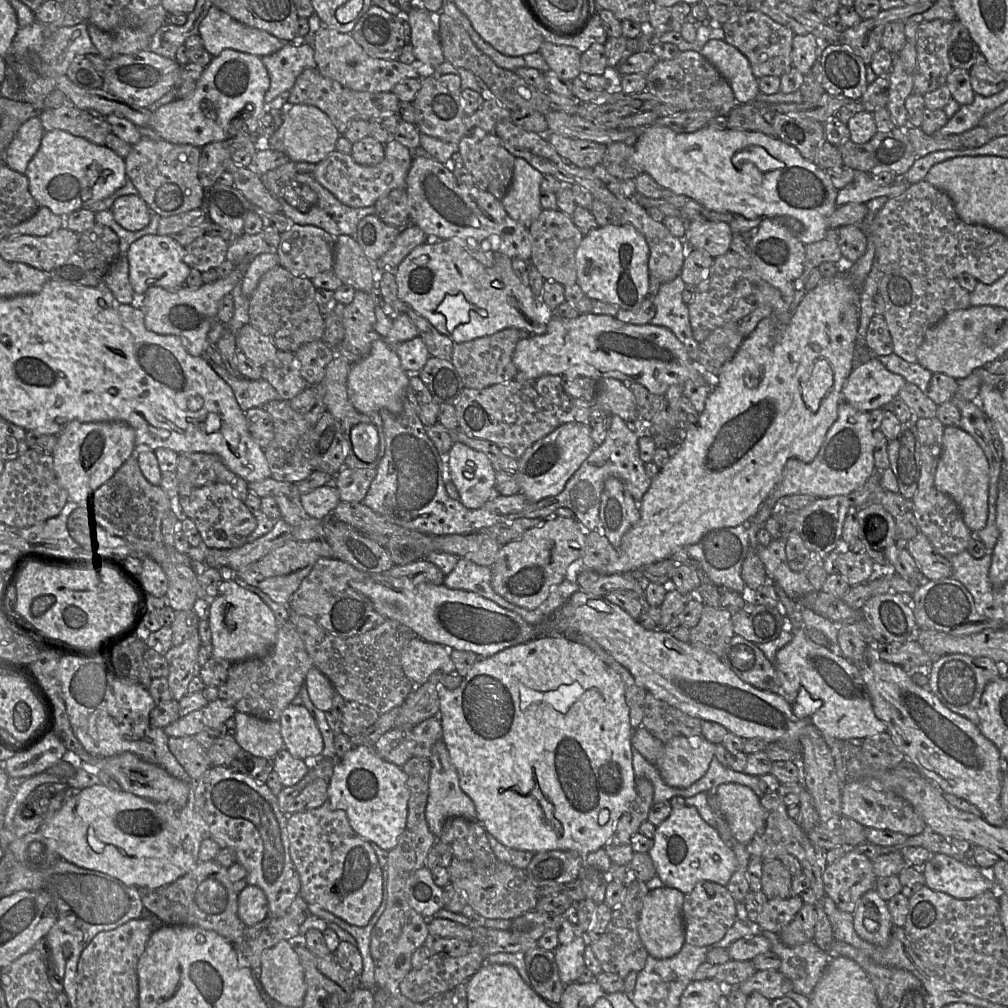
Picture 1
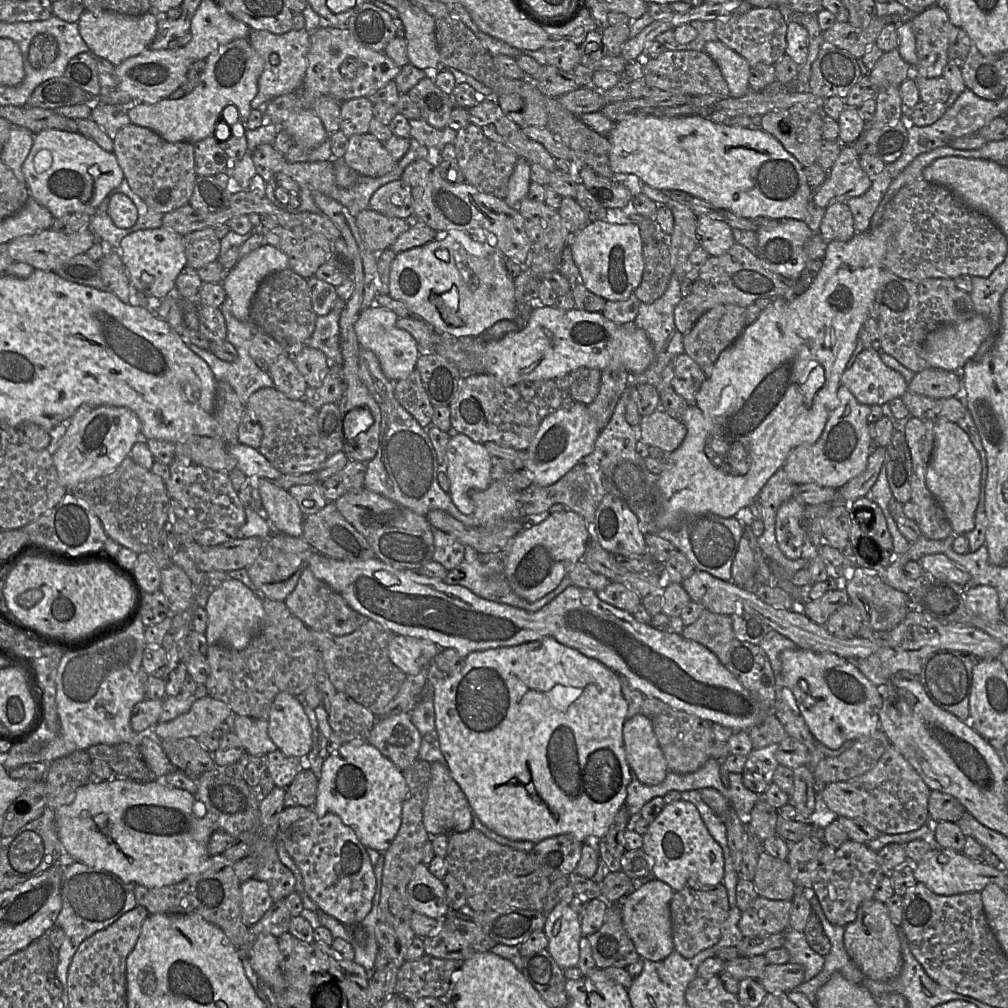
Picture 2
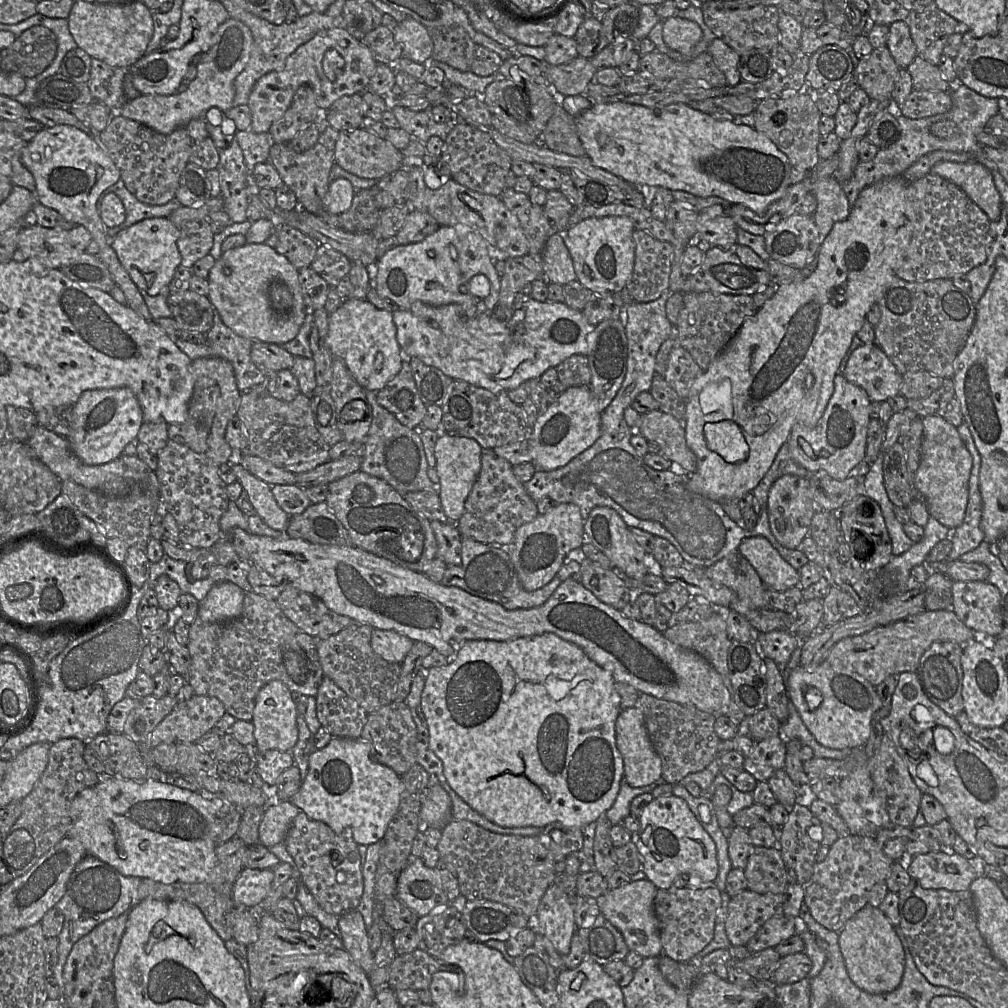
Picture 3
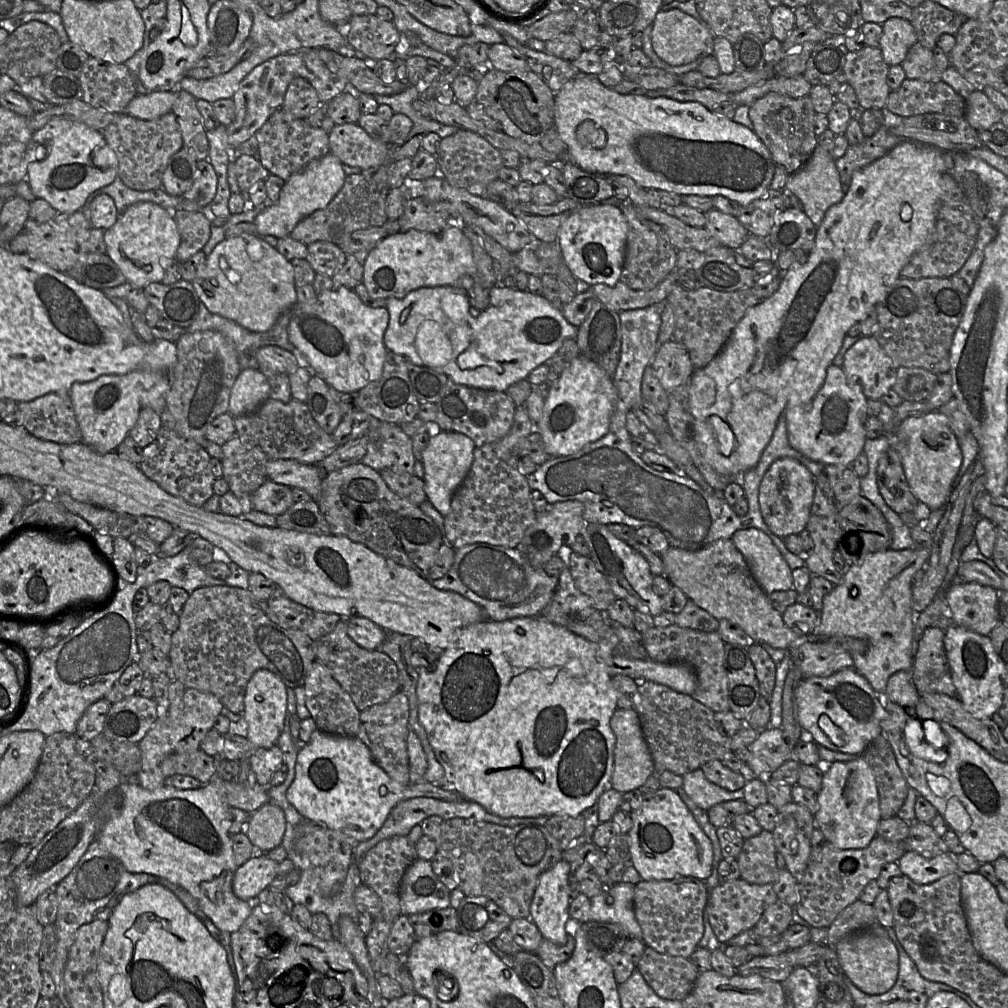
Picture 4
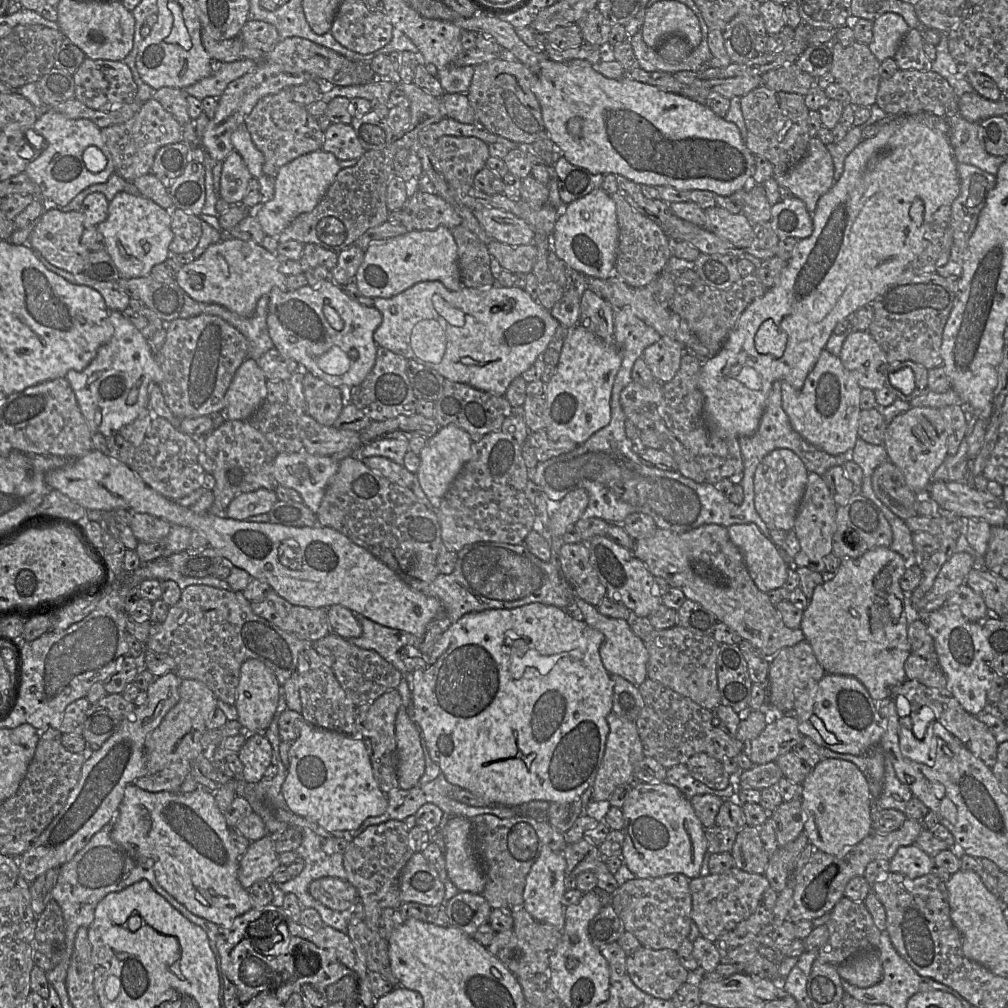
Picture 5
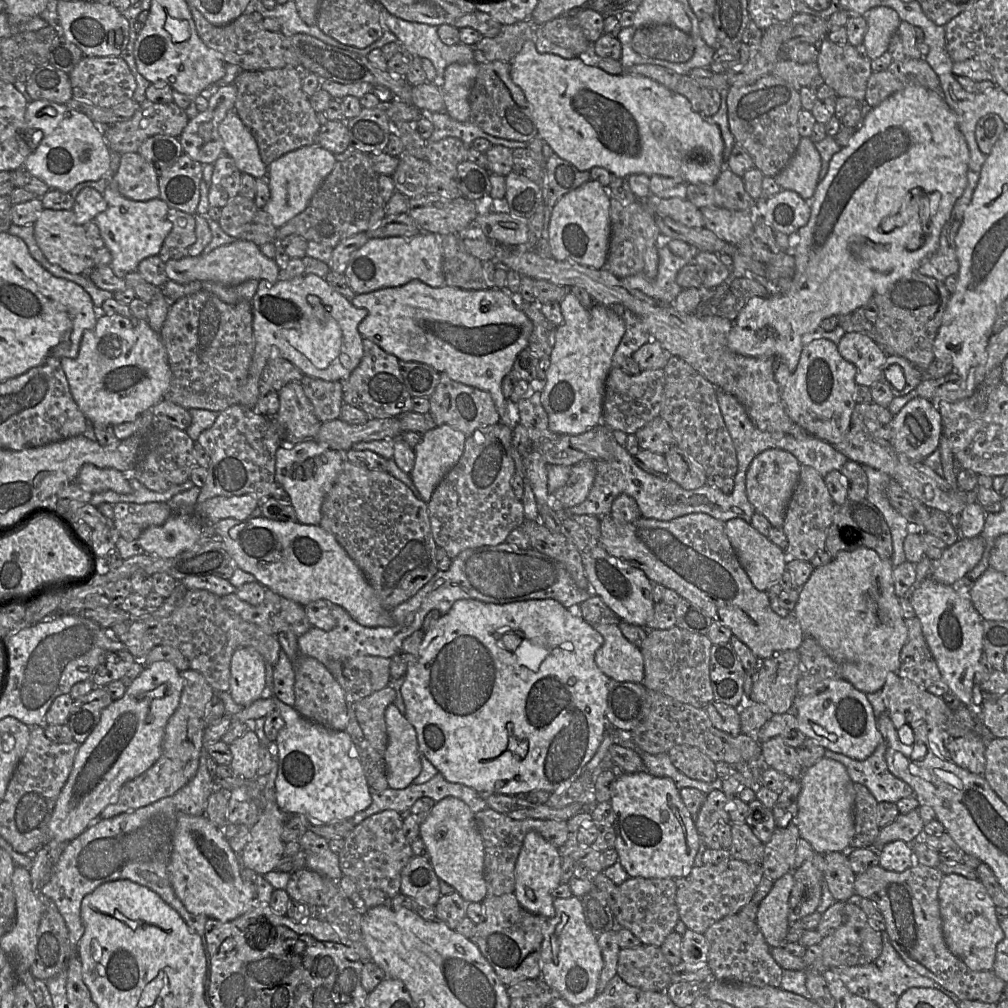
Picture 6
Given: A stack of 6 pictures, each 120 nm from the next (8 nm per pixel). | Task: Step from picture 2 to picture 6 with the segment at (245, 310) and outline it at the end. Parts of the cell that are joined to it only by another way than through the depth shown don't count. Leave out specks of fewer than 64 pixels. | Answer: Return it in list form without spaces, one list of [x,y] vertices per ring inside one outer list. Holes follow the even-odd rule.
[[[241,238],[230,244],[216,247],[208,254],[185,256],[180,259],[170,259],[165,263],[165,270],[169,280],[178,284],[192,281],[214,281],[226,285],[237,285],[247,280],[265,280],[269,283],[279,281],[280,268],[274,259],[267,258],[259,246]]]

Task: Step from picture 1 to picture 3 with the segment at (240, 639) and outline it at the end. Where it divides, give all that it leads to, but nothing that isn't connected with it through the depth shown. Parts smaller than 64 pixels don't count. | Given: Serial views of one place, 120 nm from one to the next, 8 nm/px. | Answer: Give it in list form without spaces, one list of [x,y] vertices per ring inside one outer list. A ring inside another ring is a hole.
[[[216,583],[203,601],[199,601],[198,617],[205,623],[227,623],[238,618],[243,609],[245,593],[236,584]]]

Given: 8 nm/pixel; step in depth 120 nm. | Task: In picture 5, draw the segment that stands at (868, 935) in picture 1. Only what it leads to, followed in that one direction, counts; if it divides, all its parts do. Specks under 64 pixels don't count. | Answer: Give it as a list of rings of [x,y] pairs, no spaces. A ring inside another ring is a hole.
[[[877,951],[859,954],[837,966],[842,980],[860,987],[876,985],[883,976],[883,968]]]

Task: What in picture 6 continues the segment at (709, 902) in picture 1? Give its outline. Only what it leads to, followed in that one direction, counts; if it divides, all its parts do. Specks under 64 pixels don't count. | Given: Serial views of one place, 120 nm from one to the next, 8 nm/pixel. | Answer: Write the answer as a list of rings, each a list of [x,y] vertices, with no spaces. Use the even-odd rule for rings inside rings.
[[[629,878],[619,886],[619,899],[616,909],[618,927],[630,930],[644,945],[660,947],[666,937],[675,931],[680,920],[676,905],[676,883],[671,878]]]

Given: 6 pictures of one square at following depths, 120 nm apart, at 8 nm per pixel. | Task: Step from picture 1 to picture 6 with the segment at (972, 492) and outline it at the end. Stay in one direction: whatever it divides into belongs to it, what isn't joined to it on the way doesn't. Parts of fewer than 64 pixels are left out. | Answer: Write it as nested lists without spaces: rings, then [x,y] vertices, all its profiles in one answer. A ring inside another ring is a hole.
[[[915,397],[894,415],[890,445],[899,455],[923,462],[940,445],[942,419],[936,404]]]

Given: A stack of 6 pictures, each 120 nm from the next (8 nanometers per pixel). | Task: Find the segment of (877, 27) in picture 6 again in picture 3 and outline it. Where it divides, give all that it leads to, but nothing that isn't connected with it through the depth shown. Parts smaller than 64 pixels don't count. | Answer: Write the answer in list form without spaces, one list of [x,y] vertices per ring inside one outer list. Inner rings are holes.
[[[895,21],[889,25],[886,47],[901,69],[905,69],[917,56],[916,45],[905,21]]]

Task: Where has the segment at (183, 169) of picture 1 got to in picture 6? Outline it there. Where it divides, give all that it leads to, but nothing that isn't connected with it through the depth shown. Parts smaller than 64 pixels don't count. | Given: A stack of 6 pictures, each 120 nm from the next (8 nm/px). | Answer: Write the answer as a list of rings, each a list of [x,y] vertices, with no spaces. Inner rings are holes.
[[[146,99],[129,120],[103,130],[110,150],[122,155],[138,152],[143,142],[154,135],[179,137],[189,120],[185,110],[174,102],[162,104]]]

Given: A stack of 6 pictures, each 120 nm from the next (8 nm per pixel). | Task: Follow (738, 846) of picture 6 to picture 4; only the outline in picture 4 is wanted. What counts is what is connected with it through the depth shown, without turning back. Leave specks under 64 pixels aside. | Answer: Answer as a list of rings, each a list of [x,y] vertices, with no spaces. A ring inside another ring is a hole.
[[[770,831],[744,840],[736,860],[741,878],[750,884],[773,884],[778,878],[776,847]]]

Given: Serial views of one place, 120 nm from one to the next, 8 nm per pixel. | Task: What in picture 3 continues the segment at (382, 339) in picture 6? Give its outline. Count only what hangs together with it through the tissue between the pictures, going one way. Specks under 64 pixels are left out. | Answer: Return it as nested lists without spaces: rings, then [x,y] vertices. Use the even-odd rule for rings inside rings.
[[[527,298],[518,308],[513,311],[513,314],[508,320],[500,320],[494,315],[469,318],[466,316],[463,308],[459,304],[447,304],[443,306],[431,306],[423,302],[417,301],[412,304],[409,310],[398,308],[393,312],[393,321],[397,328],[396,338],[401,347],[402,353],[408,358],[419,358],[427,365],[439,368],[445,375],[453,380],[464,380],[474,386],[487,389],[491,392],[509,391],[518,387],[520,384],[531,379],[539,379],[540,376],[549,368],[555,368],[559,363],[573,354],[582,354],[587,356],[595,346],[595,326],[588,323],[581,311],[573,310],[564,303],[557,302],[539,302],[533,298]]]

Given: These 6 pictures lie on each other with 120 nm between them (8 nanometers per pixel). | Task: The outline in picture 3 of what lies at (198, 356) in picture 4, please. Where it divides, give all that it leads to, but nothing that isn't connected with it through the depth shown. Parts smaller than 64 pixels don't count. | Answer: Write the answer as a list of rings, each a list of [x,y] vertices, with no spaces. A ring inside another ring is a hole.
[[[205,357],[192,360],[194,387],[183,423],[168,424],[170,440],[184,444],[212,460],[217,466],[229,462],[233,448],[225,439],[228,422],[236,416],[242,393],[239,390],[232,364],[222,358]]]

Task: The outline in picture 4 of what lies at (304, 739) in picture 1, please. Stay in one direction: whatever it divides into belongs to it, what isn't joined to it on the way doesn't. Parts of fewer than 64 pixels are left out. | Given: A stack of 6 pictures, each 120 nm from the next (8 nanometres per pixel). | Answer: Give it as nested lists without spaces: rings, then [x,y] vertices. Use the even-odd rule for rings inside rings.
[[[266,669],[257,670],[250,678],[244,697],[244,711],[241,717],[248,726],[247,740],[252,749],[271,748],[277,745],[284,729],[287,716],[287,686],[273,672]]]

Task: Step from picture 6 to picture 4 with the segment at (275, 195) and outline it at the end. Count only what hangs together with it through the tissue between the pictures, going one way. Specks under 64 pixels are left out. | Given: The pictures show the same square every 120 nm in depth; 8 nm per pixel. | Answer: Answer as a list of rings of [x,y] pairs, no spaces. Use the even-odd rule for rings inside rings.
[[[331,153],[311,162],[285,181],[276,204],[266,207],[256,216],[254,224],[258,235],[278,239],[290,235],[301,220],[328,206],[342,189],[346,177],[341,161]]]

